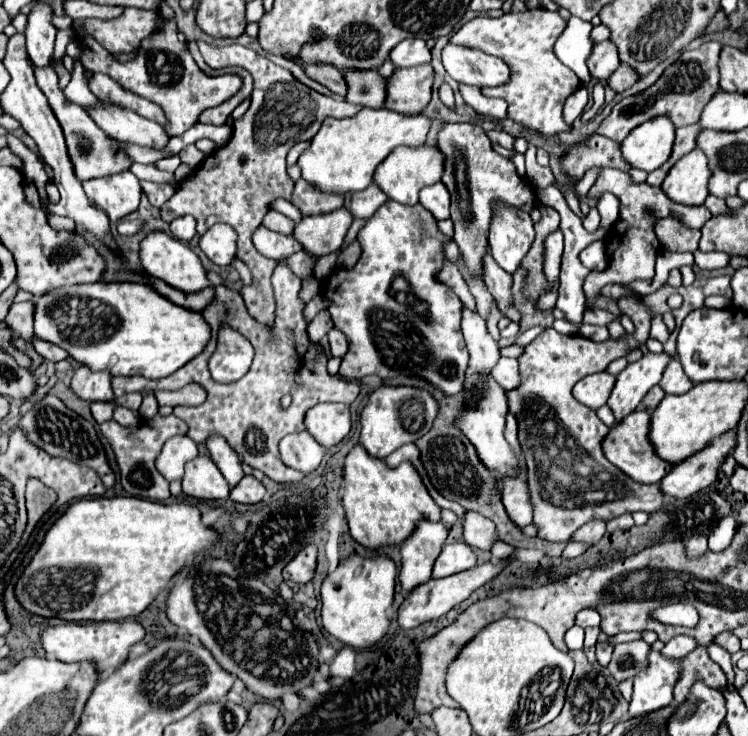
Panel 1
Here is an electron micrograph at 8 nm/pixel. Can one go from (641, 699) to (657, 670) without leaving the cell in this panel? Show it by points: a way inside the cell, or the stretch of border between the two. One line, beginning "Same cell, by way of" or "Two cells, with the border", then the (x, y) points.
Same cell, by way of (648, 685)

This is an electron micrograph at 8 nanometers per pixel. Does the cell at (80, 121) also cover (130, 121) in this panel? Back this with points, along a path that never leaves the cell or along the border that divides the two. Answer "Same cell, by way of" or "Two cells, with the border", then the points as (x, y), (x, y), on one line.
Two cells, with the border (88, 111), (94, 122), (110, 138), (117, 141)

